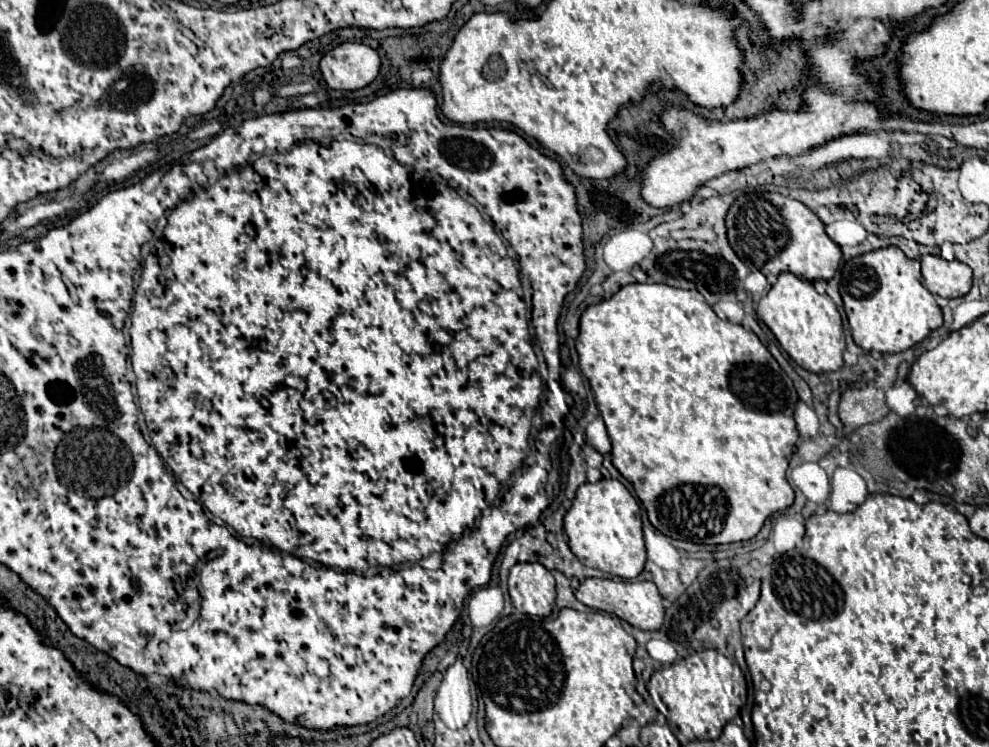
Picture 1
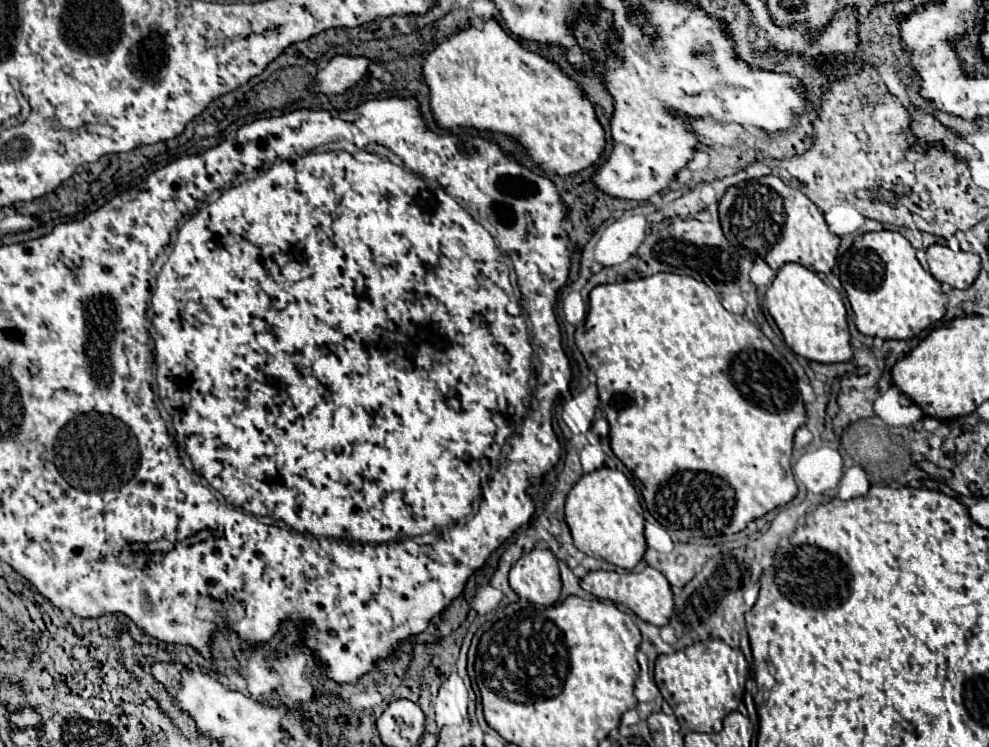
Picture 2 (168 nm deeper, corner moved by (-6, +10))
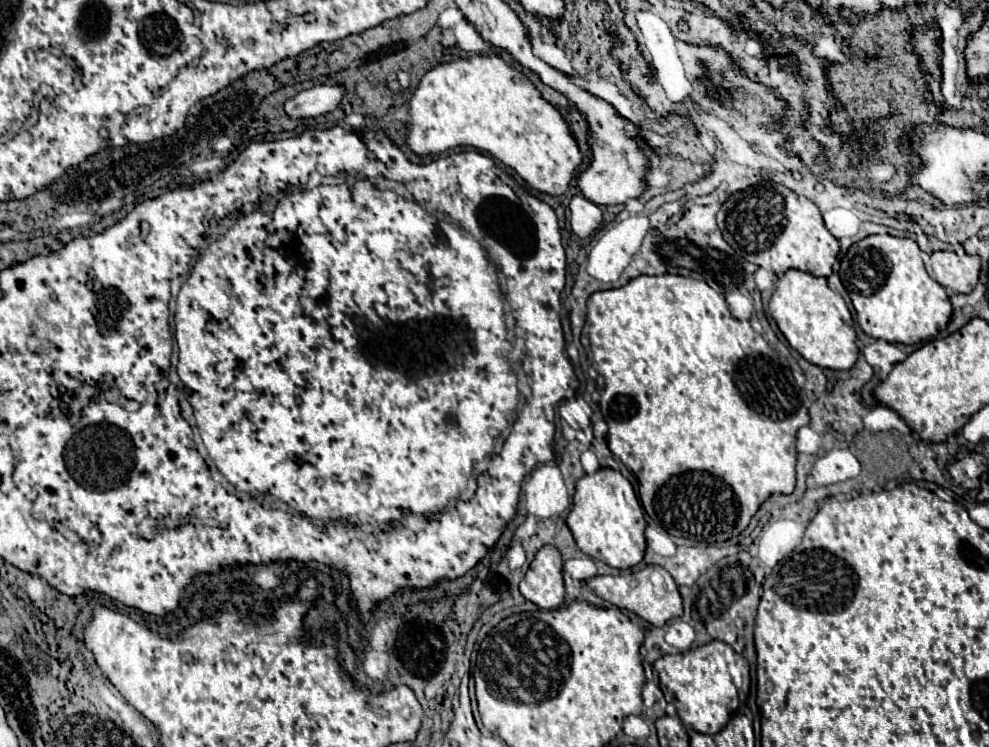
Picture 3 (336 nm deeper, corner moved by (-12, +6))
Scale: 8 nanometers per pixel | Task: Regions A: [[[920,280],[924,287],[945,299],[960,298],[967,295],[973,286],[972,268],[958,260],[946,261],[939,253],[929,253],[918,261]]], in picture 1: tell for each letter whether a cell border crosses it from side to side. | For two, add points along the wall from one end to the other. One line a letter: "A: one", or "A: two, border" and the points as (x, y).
A: one

